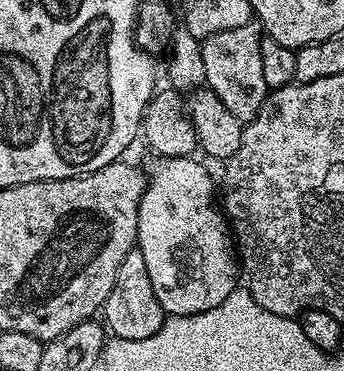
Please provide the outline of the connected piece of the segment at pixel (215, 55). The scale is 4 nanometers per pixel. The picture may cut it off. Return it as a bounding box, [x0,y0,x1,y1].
[201,19,268,123]

